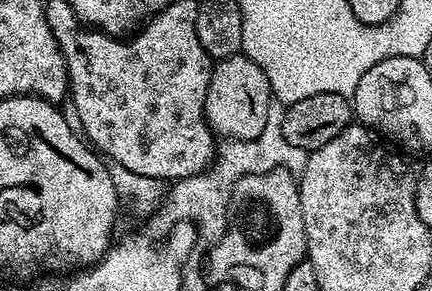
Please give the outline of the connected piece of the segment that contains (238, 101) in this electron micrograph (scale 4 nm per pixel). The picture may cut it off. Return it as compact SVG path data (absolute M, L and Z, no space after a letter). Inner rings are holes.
M239 52L213 63L206 93L206 122L215 135L226 140L257 140L272 116L272 95L268 76L251 58Z

